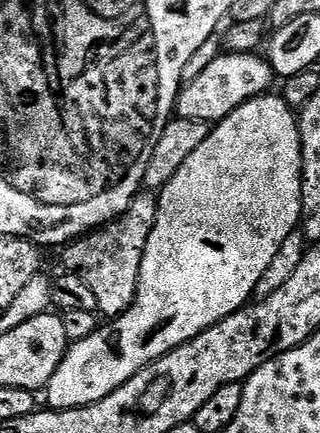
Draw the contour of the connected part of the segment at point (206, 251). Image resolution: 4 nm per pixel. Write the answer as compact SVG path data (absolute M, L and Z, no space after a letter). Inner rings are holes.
M266 95L262 98L251 99L235 111L231 111L231 115L227 115L222 121L216 122L210 128L209 137L203 139L203 143L199 143L199 147L195 147L195 151L191 151L187 163L183 163L183 167L179 167L179 171L175 171L173 178L166 183L164 189L160 190L157 218L153 224L151 235L147 239L141 274L137 280L137 298L133 300L133 306L126 313L122 313L120 317L114 317L108 323L102 324L93 334L70 344L63 363L59 363L55 375L51 375L49 384L43 390L43 396L49 400L46 401L48 408L74 409L90 405L111 395L111 391L115 391L123 383L127 383L127 379L134 377L143 367L147 367L153 361L158 361L160 357L167 355L175 347L198 337L204 329L209 329L215 323L227 319L233 313L239 312L240 309L244 309L246 305L250 304L259 279L263 279L263 271L267 271L267 267L271 267L271 259L275 259L275 255L279 255L279 247L283 247L287 235L291 235L303 221L301 215L301 130L299 121L295 113L289 110L289 105L283 98L273 96Z

